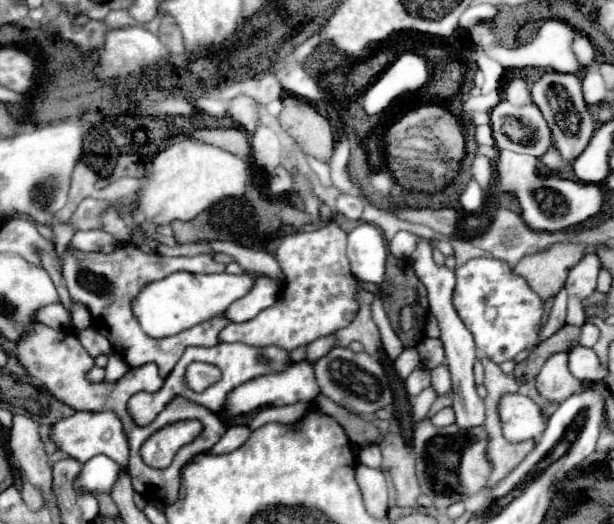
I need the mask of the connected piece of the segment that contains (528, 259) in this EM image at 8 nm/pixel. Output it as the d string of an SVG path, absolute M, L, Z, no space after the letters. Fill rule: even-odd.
M554 245L548 251L524 255L514 267L514 273L526 279L530 289L536 291L542 301L548 301L550 297L556 297L564 287L568 271L572 265L576 265L576 261L580 261L582 255L584 249L580 245Z

